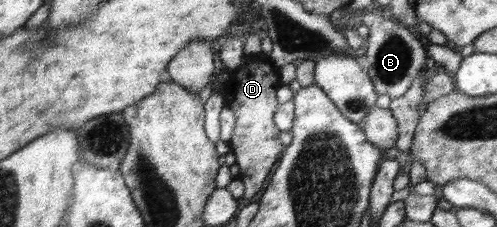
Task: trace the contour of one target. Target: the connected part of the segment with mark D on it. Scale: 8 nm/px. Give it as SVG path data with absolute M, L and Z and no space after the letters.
M244 55L241 66L232 74L232 82L224 87L225 103L236 115L236 125L228 146L235 154L235 163L239 165L237 178L244 183L244 194L237 200L239 209L257 200L267 185L265 179L269 177L273 165L279 161L281 153L285 153L281 141L277 139L280 130L273 119L279 105L275 97L275 91L281 85L279 67L275 65L275 71L271 71L265 69L267 65L257 65L257 63L263 63L263 59Z

